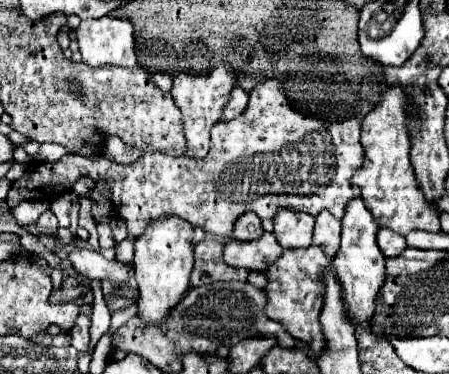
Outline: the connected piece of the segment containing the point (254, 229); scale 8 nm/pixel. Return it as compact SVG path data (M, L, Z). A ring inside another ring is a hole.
M247 212L243 214L237 222L235 222L235 230L233 230L233 238L247 242L247 240L257 240L263 236L263 226L259 216Z

